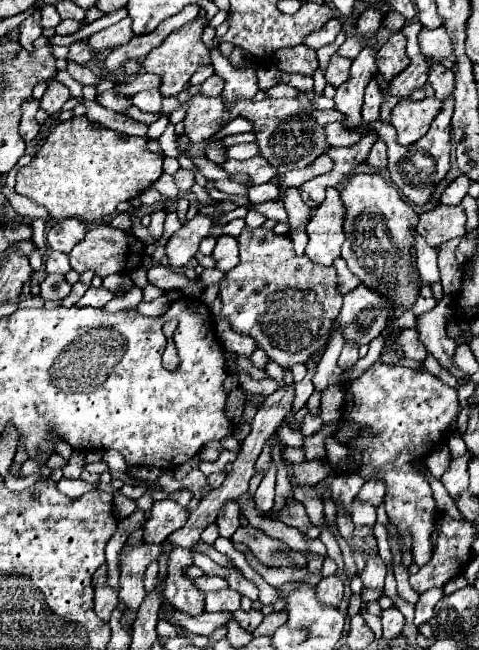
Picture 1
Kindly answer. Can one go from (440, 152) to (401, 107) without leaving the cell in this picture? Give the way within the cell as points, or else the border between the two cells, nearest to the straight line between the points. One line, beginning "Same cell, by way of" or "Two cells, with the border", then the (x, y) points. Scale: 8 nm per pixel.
Two cells, with the border (390, 123), (396, 129), (398, 142), (402, 146), (411, 146), (420, 138), (423, 138), (423, 135), (427, 134), (432, 120), (440, 113), (442, 101)

